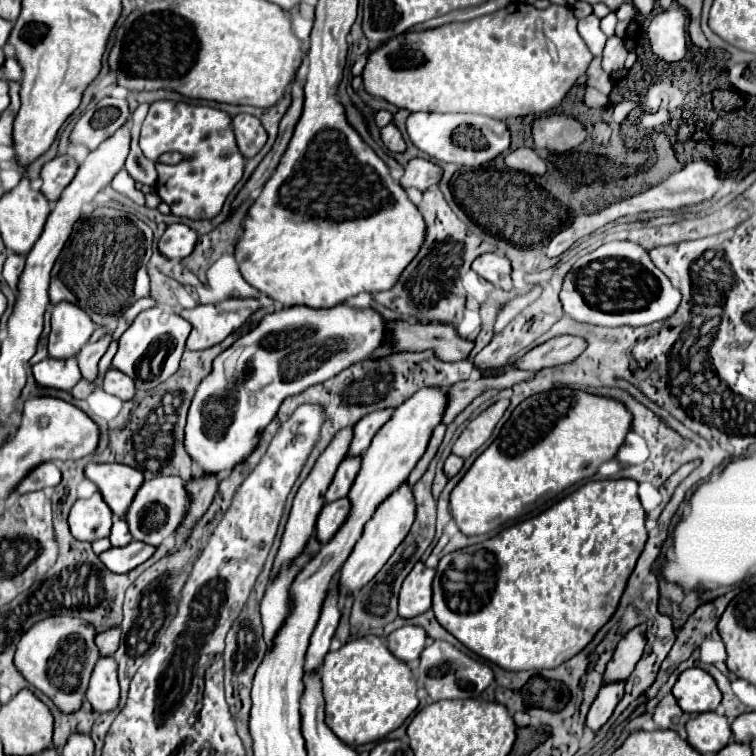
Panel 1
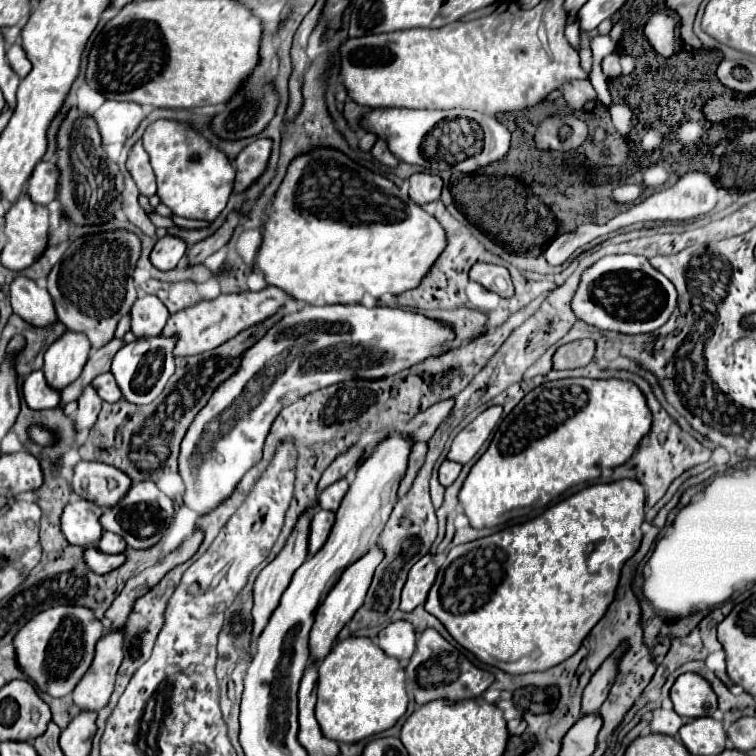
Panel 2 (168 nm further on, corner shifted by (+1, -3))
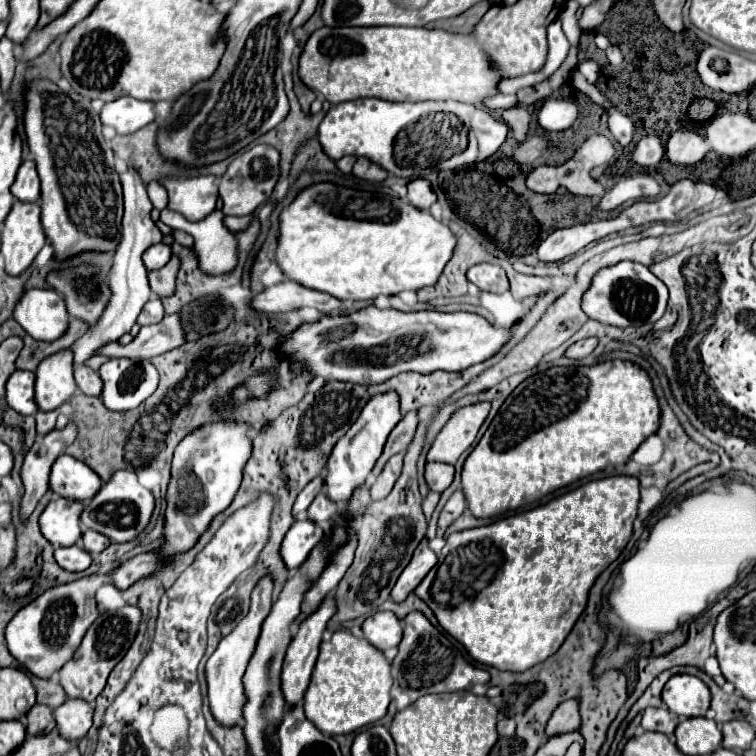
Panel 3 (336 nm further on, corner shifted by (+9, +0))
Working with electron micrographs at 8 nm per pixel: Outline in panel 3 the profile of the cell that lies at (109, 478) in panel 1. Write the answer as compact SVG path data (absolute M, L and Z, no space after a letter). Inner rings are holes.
M61 454L51 466L49 488L63 498L89 500L89 496L93 496L101 484L101 478L87 464L73 456Z

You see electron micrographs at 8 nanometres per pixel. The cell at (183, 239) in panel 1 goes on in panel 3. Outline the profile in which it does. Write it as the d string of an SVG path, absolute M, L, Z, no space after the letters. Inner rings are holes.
M155 244L153 248L147 248L143 252L143 262L147 270L159 270L163 268L171 258L171 246L169 244Z

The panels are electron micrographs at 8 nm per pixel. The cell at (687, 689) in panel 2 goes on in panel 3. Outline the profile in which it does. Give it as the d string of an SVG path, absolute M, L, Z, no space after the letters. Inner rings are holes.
M677 674L663 688L663 702L667 708L683 718L705 716L709 708L709 688L695 676Z

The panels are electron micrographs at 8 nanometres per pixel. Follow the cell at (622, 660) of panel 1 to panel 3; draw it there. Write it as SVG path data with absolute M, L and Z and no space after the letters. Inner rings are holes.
M565 700L551 714L551 718L545 726L545 736L551 738L551 736L575 732L579 728L579 724L581 724L581 718L577 712L577 700Z

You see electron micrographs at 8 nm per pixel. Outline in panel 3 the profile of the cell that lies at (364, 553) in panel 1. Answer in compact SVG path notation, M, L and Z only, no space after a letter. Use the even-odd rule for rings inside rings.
M329 596L327 600L323 600L323 604L305 622L299 624L299 630L297 630L297 634L293 636L293 640L291 640L289 648L287 648L285 662L283 662L283 668L281 668L281 692L283 692L283 698L285 698L287 706L297 706L297 704L303 702L303 694L307 690L307 684L309 684L317 654L319 654L321 636L325 632L325 626L329 622L329 618L333 616L333 612L335 612L333 596Z

